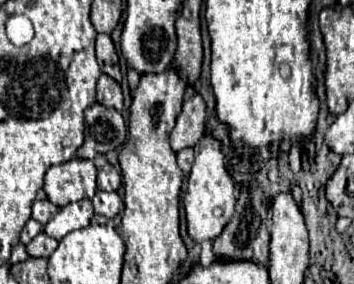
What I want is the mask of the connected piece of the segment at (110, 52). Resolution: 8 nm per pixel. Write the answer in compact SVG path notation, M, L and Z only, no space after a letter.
M100 33L96 37L96 57L98 57L102 73L114 77L116 81L122 79L122 75L120 75L120 63L118 63L118 53L116 53L116 47L112 43L110 33Z

